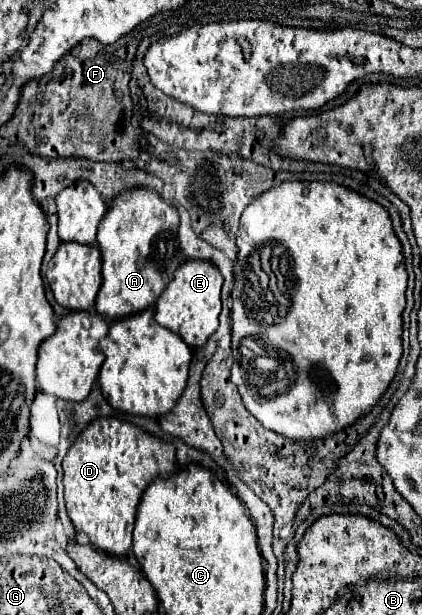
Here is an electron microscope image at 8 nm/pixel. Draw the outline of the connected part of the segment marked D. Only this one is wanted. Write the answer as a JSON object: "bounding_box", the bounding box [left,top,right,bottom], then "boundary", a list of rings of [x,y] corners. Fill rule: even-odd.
{"bounding_box":[63,417,177,555],"boundary":[[[99,417],[91,421],[75,439],[63,459],[63,485],[67,513],[75,525],[87,533],[91,545],[109,555],[129,555],[135,509],[145,487],[159,475],[171,475],[177,469],[175,447],[149,435],[137,425]]]}

